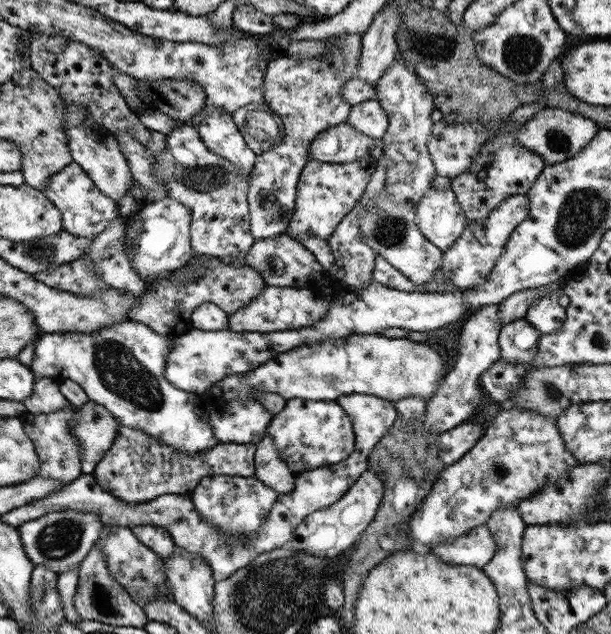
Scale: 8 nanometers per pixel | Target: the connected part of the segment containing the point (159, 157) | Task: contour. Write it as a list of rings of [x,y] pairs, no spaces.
[[[189,123],[167,134],[166,146],[163,151],[153,152],[142,143],[132,142],[128,136],[121,139],[121,149],[128,158],[132,177],[140,185],[144,193],[142,204],[156,202],[162,197],[176,199],[192,209],[191,242],[192,251],[198,255],[211,255],[217,259],[223,257],[228,263],[238,267],[249,267],[245,264],[245,254],[256,240],[250,232],[249,206],[247,203],[248,175],[238,175],[238,169],[233,163],[219,157],[204,144],[197,129]]]

